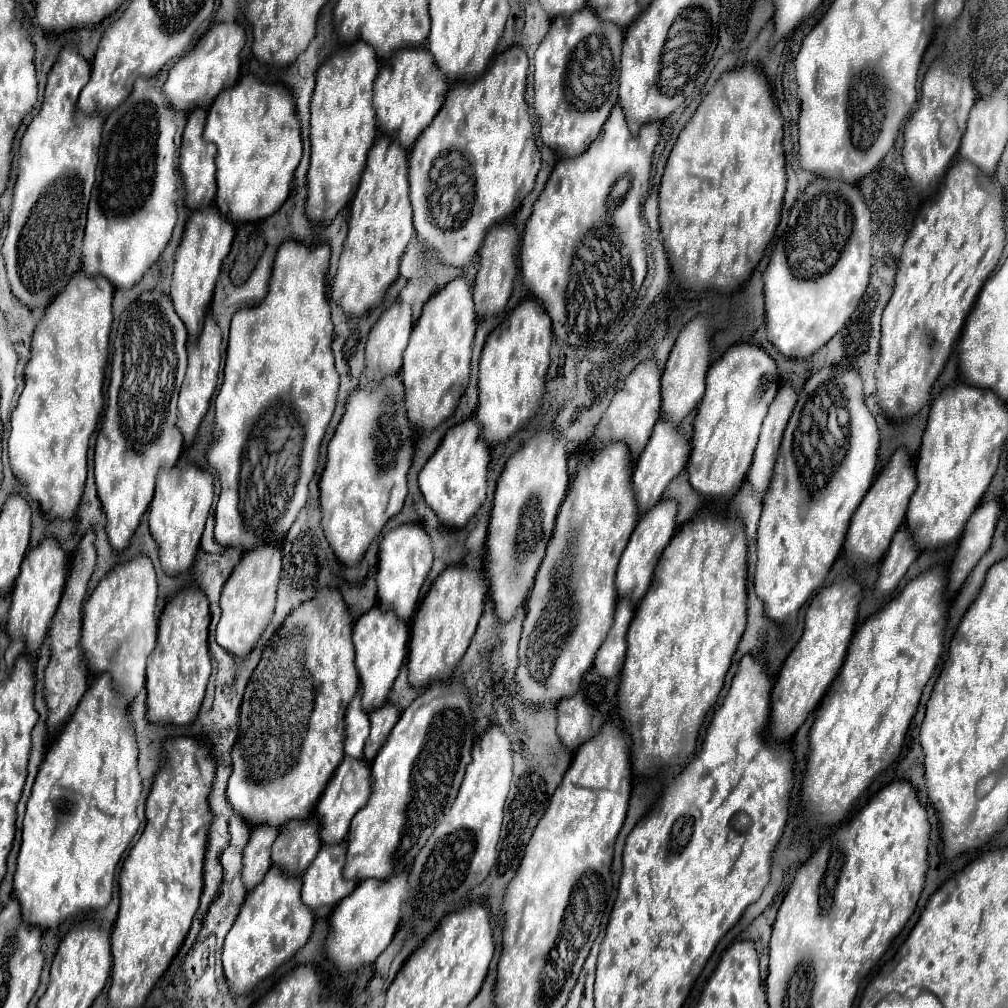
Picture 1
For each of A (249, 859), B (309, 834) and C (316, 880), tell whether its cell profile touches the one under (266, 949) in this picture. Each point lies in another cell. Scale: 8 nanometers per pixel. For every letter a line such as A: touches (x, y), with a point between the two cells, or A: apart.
A: touches (261, 881)
B: touches (285, 871)
C: touches (300, 897)

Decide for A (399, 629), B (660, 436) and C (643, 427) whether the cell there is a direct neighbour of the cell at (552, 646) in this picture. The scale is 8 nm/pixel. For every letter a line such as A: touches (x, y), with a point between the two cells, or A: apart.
A: apart
B: touches (633, 489)
C: touches (625, 446)

